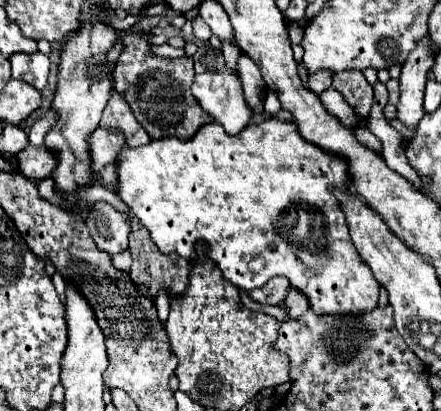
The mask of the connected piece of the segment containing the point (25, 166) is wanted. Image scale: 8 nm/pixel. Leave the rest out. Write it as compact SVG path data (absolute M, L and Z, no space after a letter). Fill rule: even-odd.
M28 145L24 151L18 153L18 173L24 175L26 179L46 179L52 169L56 167L56 157L42 145L42 147L32 147Z

